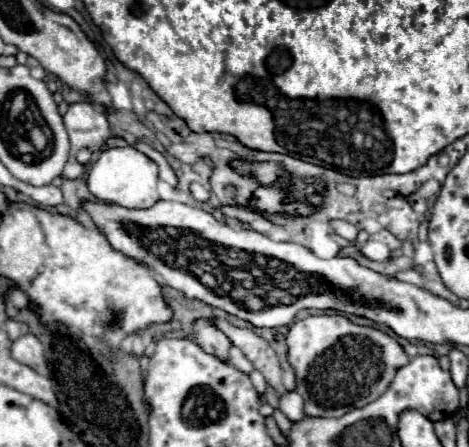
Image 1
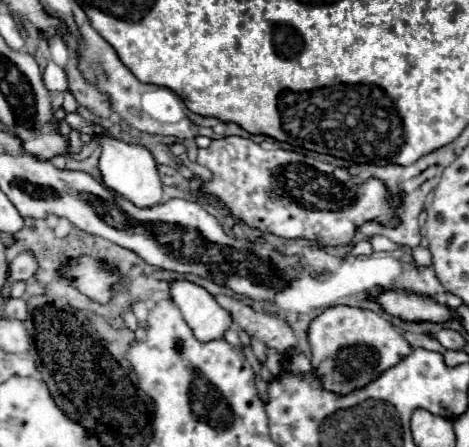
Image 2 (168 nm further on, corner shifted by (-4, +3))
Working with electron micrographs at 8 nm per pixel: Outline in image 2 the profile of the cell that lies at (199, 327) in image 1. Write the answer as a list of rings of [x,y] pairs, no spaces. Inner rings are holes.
[[[172,281],[170,295],[182,311],[184,321],[190,325],[200,341],[212,341],[216,337],[222,337],[224,331],[232,325],[228,311],[222,309],[204,287],[192,281]]]

